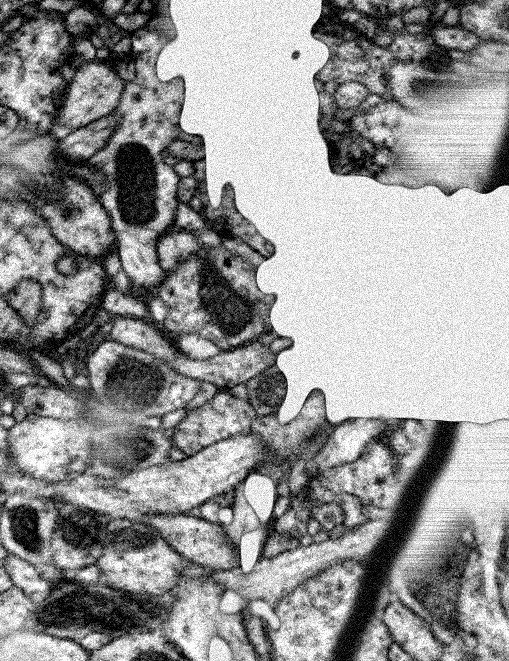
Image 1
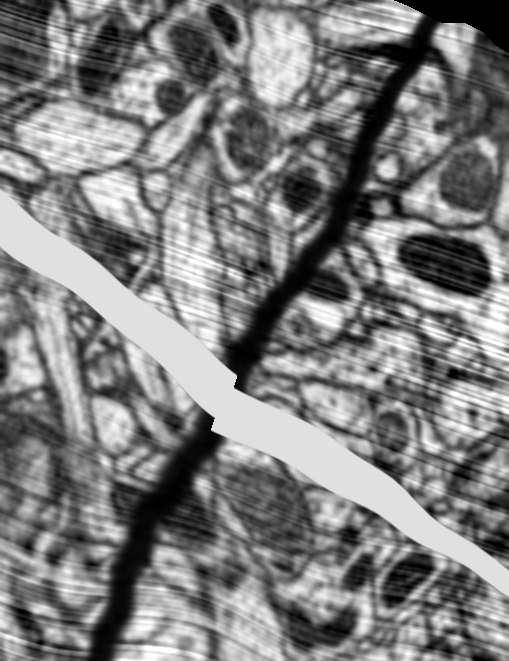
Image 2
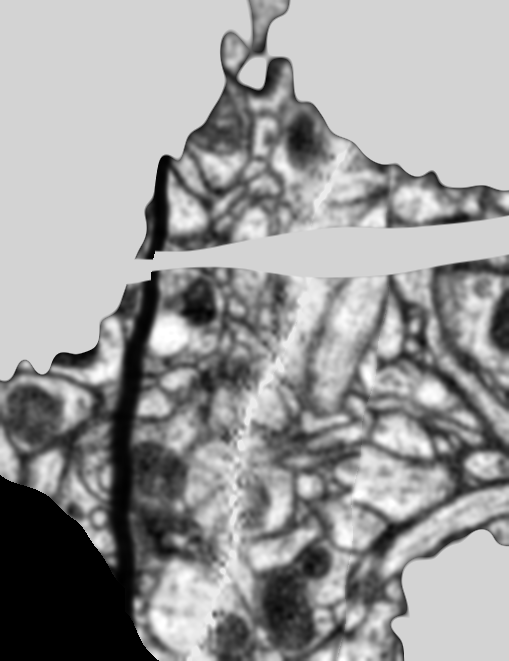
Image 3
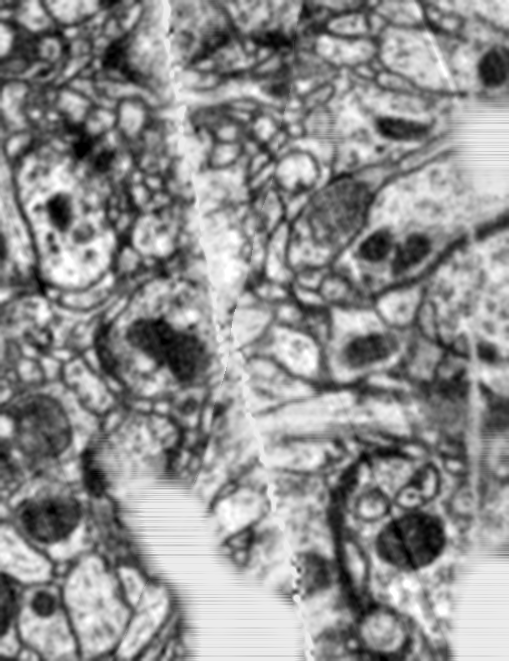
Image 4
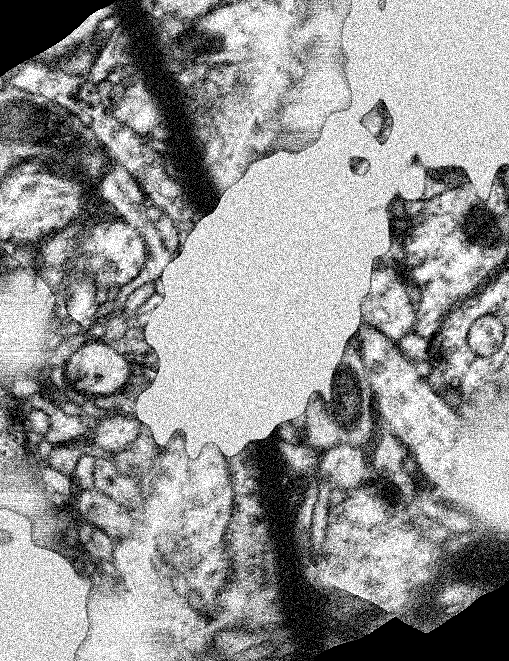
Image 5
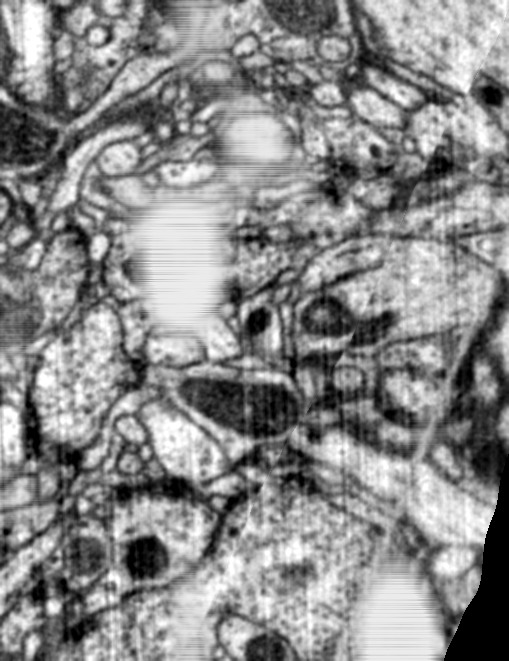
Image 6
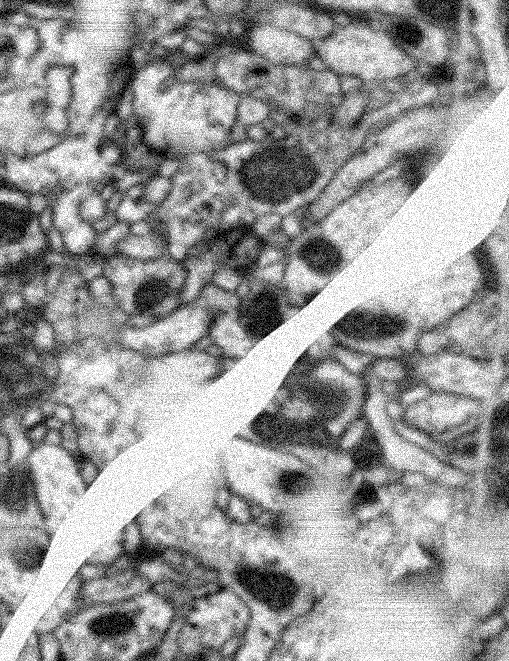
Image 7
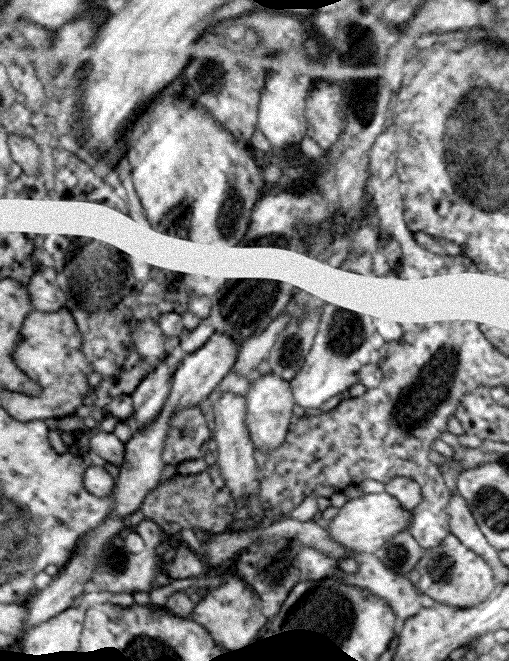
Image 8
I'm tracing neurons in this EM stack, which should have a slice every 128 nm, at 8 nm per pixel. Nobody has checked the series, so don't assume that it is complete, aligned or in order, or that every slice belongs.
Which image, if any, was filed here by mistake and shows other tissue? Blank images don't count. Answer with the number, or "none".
none

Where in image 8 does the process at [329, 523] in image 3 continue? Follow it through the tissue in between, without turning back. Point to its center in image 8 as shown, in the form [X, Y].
[363, 525]

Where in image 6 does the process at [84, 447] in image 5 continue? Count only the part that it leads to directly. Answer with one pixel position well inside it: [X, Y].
[218, 75]

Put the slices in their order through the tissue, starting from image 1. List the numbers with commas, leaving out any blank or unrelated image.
1, 2, 3, 4, 5, 6, 7, 8

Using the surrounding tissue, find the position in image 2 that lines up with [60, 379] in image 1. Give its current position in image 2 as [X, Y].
[341, 129]

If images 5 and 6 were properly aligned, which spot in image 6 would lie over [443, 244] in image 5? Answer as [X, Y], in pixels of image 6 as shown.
[167, 530]

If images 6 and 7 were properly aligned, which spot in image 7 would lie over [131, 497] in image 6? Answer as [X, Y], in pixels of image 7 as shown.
[254, 547]

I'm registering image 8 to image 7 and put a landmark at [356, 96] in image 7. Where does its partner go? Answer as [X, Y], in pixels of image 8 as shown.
[25, 163]

